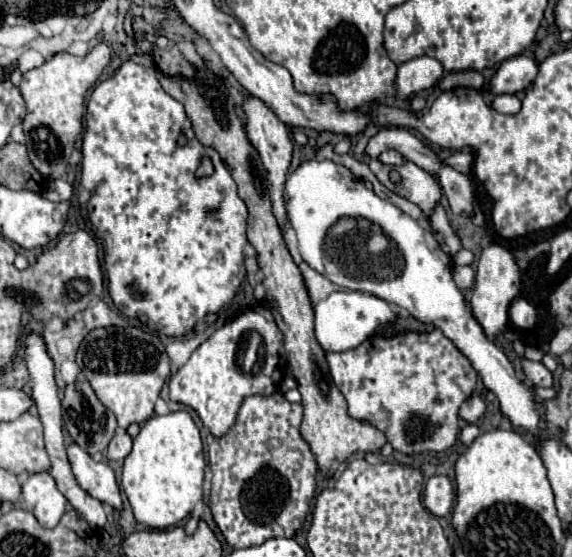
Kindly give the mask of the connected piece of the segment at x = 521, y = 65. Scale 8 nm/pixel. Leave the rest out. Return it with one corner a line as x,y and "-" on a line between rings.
517,55
501,63
497,73
491,79
491,91
495,95
499,93
511,93
521,95
537,75
537,63
531,57

